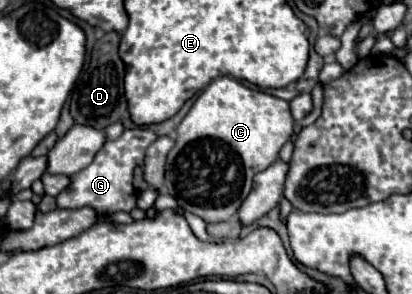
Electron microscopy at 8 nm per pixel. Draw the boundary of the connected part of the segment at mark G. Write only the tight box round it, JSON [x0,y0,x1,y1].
[56,128,156,214]

